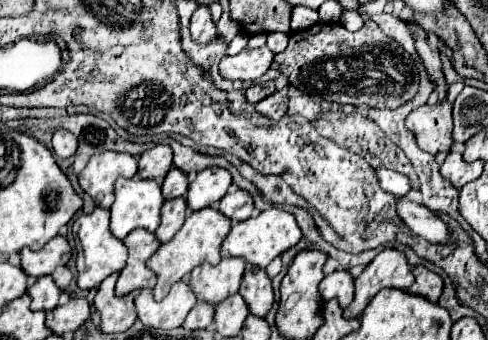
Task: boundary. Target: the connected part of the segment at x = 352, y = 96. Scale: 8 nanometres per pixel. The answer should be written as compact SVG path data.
M370 19L356 33L346 31L340 23L316 23L306 31L290 33L286 51L278 53L274 61L298 91L340 105L394 109L418 91L418 71L412 57Z

